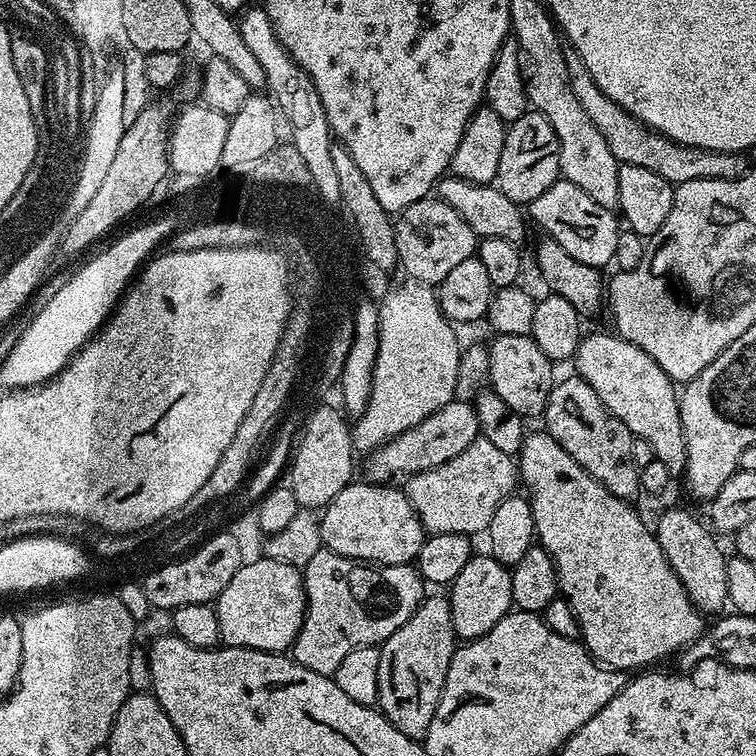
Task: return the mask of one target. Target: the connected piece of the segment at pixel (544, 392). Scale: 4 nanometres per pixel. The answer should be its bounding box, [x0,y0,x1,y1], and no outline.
[487,334,553,417]

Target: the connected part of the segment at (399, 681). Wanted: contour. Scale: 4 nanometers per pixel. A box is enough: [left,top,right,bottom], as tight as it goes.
[378,594,457,738]

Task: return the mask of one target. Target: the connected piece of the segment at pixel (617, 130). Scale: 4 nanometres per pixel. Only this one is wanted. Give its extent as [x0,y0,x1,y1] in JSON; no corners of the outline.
[567,51,750,186]

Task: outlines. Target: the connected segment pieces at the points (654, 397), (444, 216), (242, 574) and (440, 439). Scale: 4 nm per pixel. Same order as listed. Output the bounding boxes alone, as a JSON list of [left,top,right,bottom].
[[574,333,686,477],[395,196,478,286],[214,559,306,653],[365,399,480,483]]

